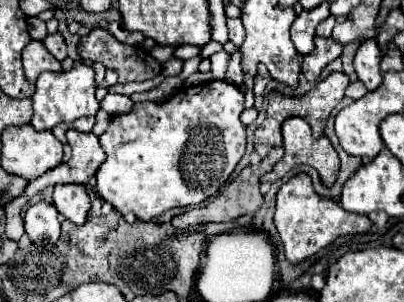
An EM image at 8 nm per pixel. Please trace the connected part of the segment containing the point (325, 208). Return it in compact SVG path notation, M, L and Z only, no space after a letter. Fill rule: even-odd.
M297 174L289 178L281 190L277 192L277 210L275 210L275 226L281 236L285 256L291 264L299 264L305 258L317 254L339 236L347 234L363 234L371 228L371 220L367 216L349 214L335 202L327 198L319 198L311 186L311 178L307 174Z

